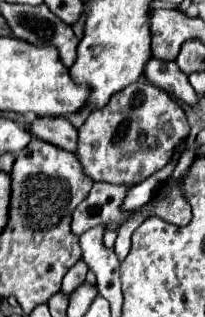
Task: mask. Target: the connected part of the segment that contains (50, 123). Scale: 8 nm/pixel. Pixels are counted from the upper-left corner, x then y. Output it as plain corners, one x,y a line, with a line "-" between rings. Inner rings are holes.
35,118
31,134
67,152
77,152
77,128
67,118

